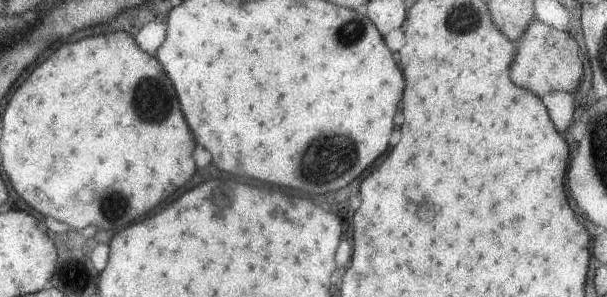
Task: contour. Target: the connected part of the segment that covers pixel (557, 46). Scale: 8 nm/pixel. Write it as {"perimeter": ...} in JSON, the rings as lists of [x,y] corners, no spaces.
{"perimeter":[[[534,19],[527,26],[520,44],[513,64],[510,65],[510,76],[514,84],[526,90],[532,90],[540,98],[552,91],[571,93],[578,90],[582,76],[584,76],[584,69],[582,60],[580,60],[580,48],[570,33],[559,31],[557,28]]]}

